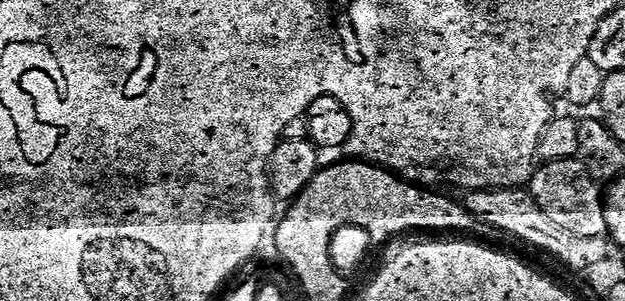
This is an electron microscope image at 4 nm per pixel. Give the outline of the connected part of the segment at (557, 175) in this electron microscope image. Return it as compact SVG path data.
M580 158L564 159L541 163L534 170L531 190L539 209L559 225L559 229L567 229L567 233L575 233L578 237L604 239L608 236L607 217L605 216L605 200L598 180L594 179Z

